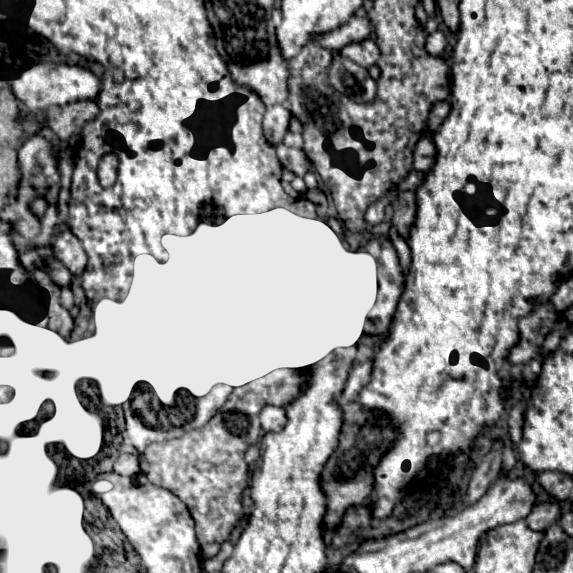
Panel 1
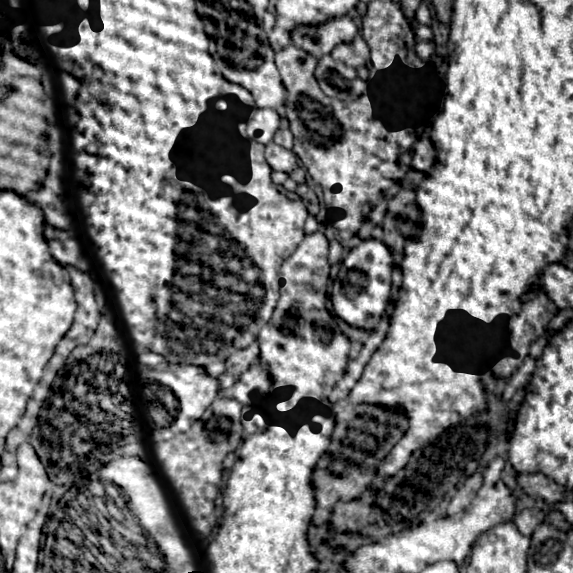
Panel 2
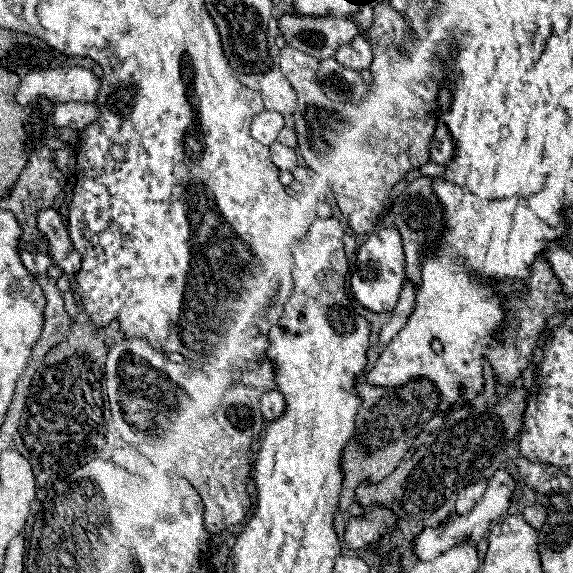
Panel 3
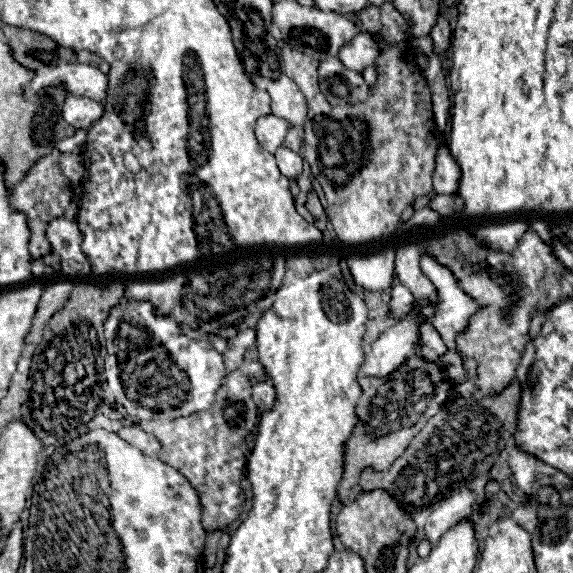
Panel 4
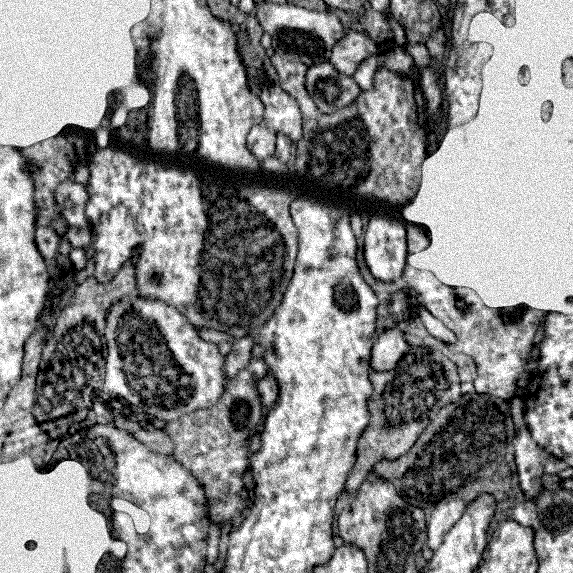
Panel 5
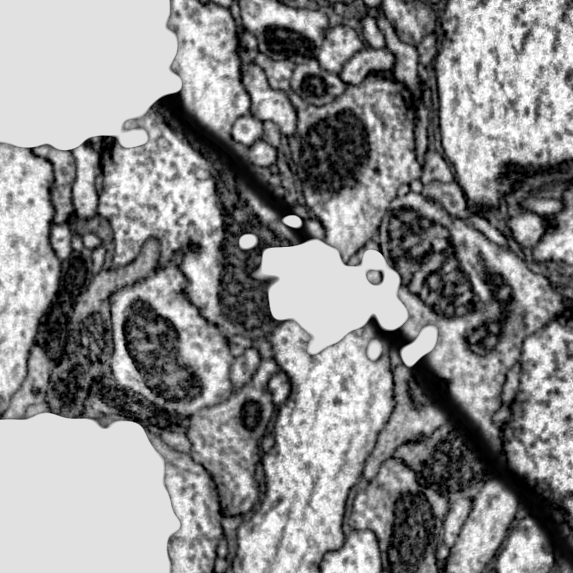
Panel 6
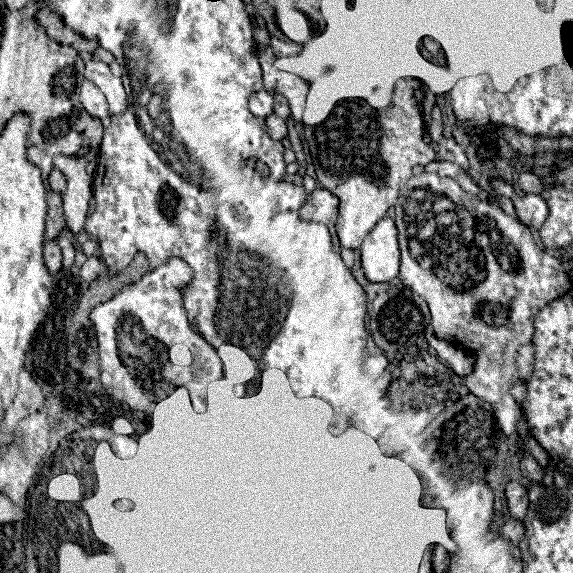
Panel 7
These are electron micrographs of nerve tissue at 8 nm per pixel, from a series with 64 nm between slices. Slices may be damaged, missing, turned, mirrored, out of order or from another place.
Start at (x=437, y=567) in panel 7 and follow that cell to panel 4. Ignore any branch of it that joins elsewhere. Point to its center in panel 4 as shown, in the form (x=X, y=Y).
(x=460, y=506)

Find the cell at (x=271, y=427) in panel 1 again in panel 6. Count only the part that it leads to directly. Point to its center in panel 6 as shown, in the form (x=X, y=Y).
(x=280, y=384)

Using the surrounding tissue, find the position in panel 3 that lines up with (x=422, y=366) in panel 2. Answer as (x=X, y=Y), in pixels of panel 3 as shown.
(x=435, y=356)

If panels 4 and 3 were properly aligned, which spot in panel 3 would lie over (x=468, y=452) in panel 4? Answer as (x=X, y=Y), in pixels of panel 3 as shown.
(x=473, y=454)

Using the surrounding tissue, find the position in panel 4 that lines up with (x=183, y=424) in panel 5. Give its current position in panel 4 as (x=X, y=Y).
(x=178, y=423)

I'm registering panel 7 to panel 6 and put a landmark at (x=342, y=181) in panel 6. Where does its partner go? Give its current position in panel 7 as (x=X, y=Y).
(x=352, y=161)

